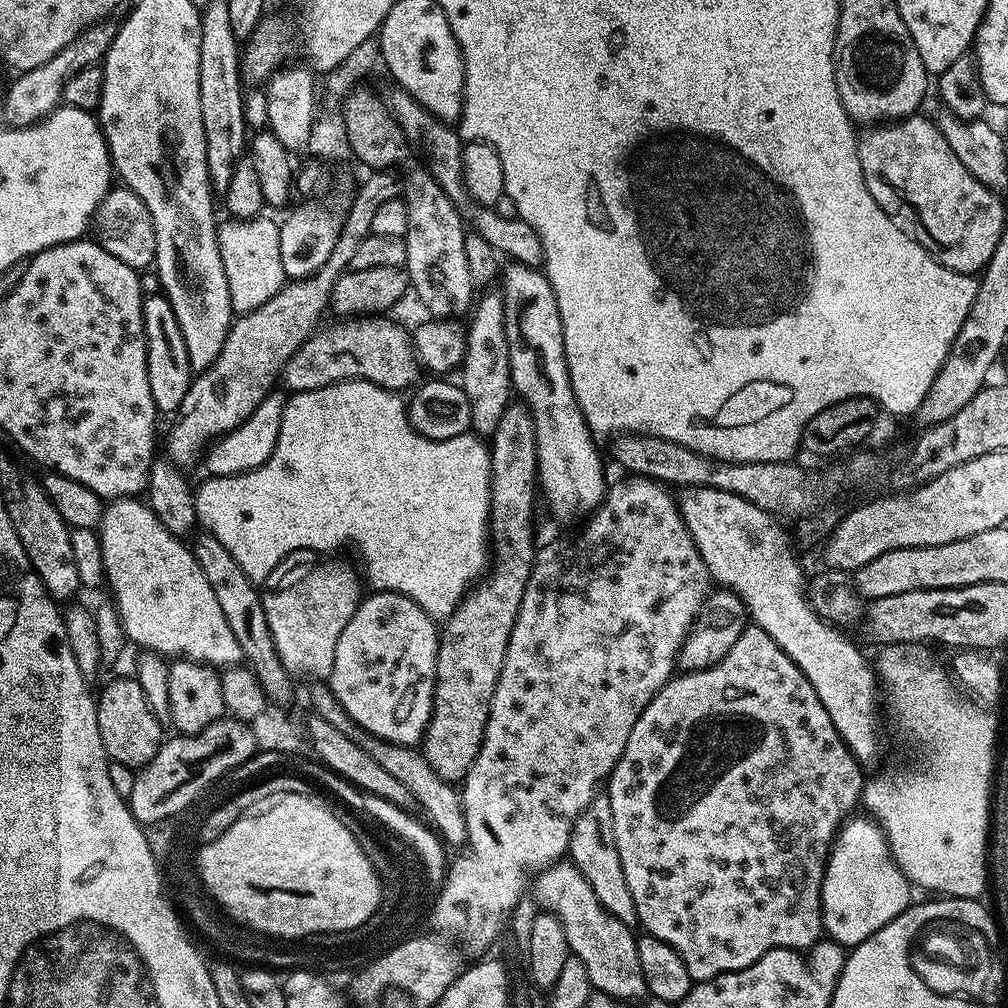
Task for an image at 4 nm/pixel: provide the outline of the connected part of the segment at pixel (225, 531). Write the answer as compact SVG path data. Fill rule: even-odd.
M341 380L339 382L333 382L330 386L325 388L315 388L313 392L302 392L299 395L292 394L287 397L287 404L284 408L284 417L281 419L280 436L277 438L277 444L273 448L272 456L266 461L260 468L256 468L252 471L243 472L236 476L212 476L208 478L204 485L195 489L195 501L196 501L196 518L202 525L205 524L207 531L211 535L218 538L218 542L222 542L222 546L226 546L226 550L230 550L230 554L234 558L234 562L238 562L238 566L242 566L242 570L247 576L252 579L253 584L260 586L262 582L287 558L291 552L296 552L299 548L313 548L316 552L328 552L331 548L340 548L343 544L356 544L356 548L360 551L360 556L364 559L364 568L368 571L368 580L373 585L373 589L382 592L400 592L404 596L410 597L419 608L428 616L431 616L433 620L437 622L447 621L452 612L461 600L464 599L464 593L472 587L474 581L485 571L486 565L490 560L490 505L492 502L492 457L490 455L490 448L487 443L484 444L483 439L477 438L472 434L459 434L454 437L450 437L448 440L429 440L425 436L421 436L416 432L415 428L408 423L408 414L406 411L405 401L400 401L395 391L387 388L380 388L377 384L372 384L368 380Z

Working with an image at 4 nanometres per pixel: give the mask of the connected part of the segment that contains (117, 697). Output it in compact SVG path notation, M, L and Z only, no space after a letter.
M134 678L116 680L98 696L96 717L104 739L104 747L113 761L136 770L148 764L158 754L162 743L162 721L155 716L147 702L146 694Z

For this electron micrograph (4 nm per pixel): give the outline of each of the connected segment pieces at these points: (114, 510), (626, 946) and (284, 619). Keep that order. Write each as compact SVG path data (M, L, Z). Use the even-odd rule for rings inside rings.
M120 498L115 502L109 503L104 509L104 519L102 527L99 529L98 535L100 545L104 547L104 561L110 573L110 588L116 591L115 607L120 614L120 622L124 626L124 635L129 641L132 640L136 644L141 644L140 648L155 652L164 658L183 658L186 660L194 660L201 664L209 665L217 670L227 669L229 666L236 666L245 659L244 651L240 648L238 638L234 634L234 630L226 622L226 614L222 614L222 606L218 606L218 598L214 598L214 590L210 586L210 582L206 578L203 568L200 566L199 560L196 559L193 549L188 548L177 537L173 536L159 518L152 512L147 503L136 498Z
M555 862L539 873L532 896L537 909L555 916L566 934L569 953L582 962L588 975L588 983L597 993L613 998L636 996L643 993L643 972L639 964L637 937L632 937L629 925L611 916L598 902L594 890L586 882L576 865L571 862Z
M336 560L318 565L293 588L286 589L277 600L264 600L266 618L277 652L285 657L297 652L308 659L308 668L314 675L331 677L338 638L342 638L342 630L346 630L350 618L354 618L361 599L360 580L350 565L339 564Z

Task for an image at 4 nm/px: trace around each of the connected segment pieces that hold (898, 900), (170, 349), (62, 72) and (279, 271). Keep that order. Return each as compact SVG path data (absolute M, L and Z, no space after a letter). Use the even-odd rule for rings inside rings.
M867 815L849 819L841 827L828 854L828 862L824 866L824 884L820 887L820 906L822 909L822 928L828 932L833 941L841 946L855 946L866 938L873 936L882 926L886 926L895 916L909 907L909 881L892 858L888 849L888 840L879 824Z
M163 294L149 295L144 301L144 340L148 343L150 394L156 403L157 413L176 411L179 413L189 399L194 383L194 373L186 343L183 342L182 332L178 326L178 319L174 316L170 302Z
M110 20L98 22L79 35L69 46L64 47L54 58L46 63L32 68L28 72L17 75L17 79L9 88L4 100L4 116L9 125L16 128L39 123L61 105L64 87L68 77L87 67L97 65L105 56L113 38L117 25Z
M228 218L219 225L216 241L220 243L222 266L226 270L226 282L230 290L233 313L253 312L264 301L274 298L286 283L284 277L285 253L280 247L280 228L272 220L263 218Z

